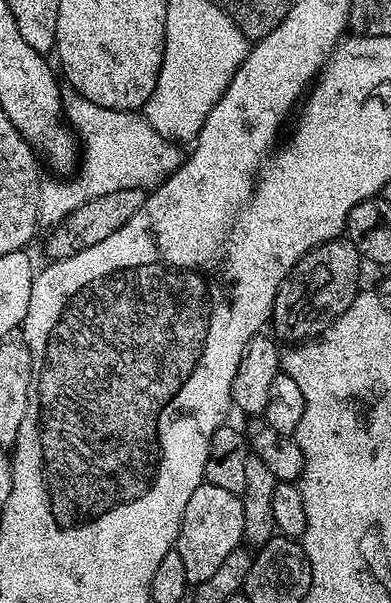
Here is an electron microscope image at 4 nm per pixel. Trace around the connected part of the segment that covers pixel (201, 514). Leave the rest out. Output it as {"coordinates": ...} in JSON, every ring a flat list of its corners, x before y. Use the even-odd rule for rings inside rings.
{"coordinates":[[204,483,197,487,197,491,193,491,193,495,189,495,189,503,185,503,185,515,179,528,177,552,181,559,185,559,185,575,192,586,214,575,217,566,229,556,229,551,244,544,244,527,245,511,240,494]]}

